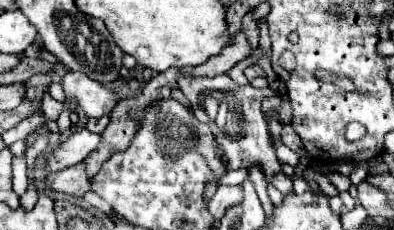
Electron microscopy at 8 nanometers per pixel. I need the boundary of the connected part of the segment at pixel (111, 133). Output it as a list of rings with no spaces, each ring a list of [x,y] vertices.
[[[162,74],[154,76],[138,96],[132,96],[132,98],[126,98],[124,102],[120,102],[112,114],[110,114],[110,124],[106,126],[106,130],[100,134],[102,140],[100,140],[100,146],[84,160],[86,168],[88,168],[88,180],[100,170],[100,166],[104,164],[104,160],[110,158],[112,150],[124,150],[130,140],[134,138],[136,134],[136,122],[132,122],[128,116],[134,114],[134,116],[142,116],[146,106],[152,102],[152,100],[158,100],[158,98],[168,98],[170,96],[170,90],[176,88],[176,82],[168,84],[168,86],[162,86]]]

